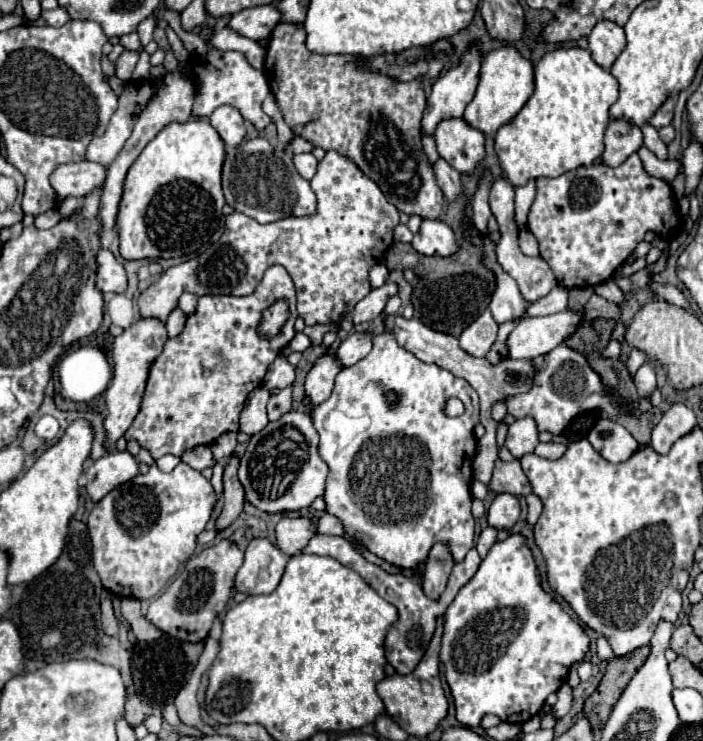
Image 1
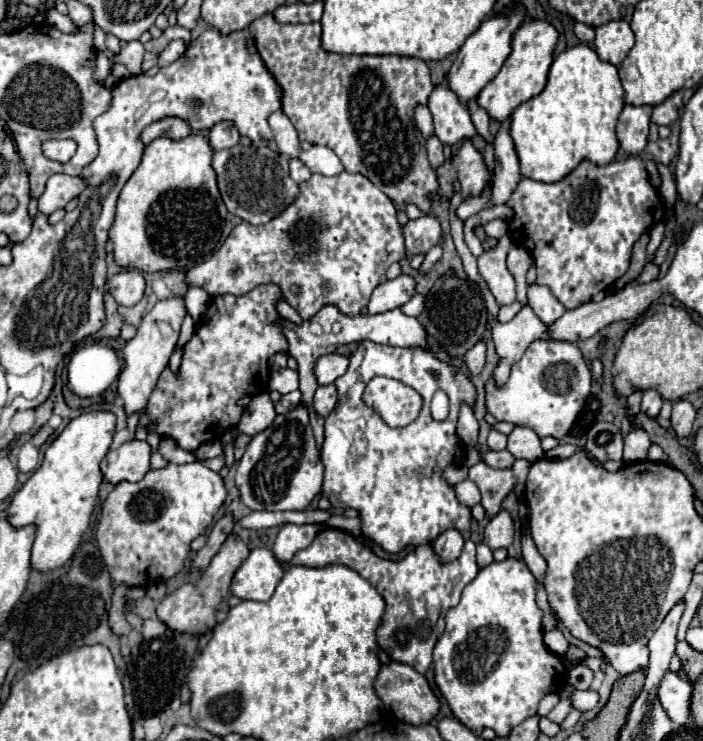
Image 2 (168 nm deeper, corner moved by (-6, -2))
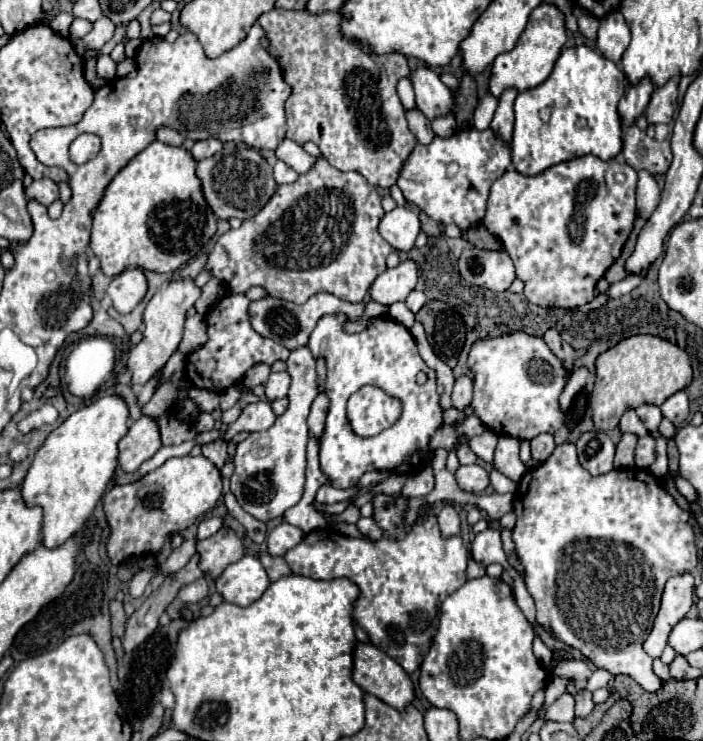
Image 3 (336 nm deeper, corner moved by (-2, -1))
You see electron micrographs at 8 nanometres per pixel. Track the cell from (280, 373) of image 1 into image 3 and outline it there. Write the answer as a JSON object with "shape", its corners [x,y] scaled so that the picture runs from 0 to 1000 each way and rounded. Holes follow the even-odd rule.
{"shape":[[[400,501],[400,503],[385,503],[380,517],[377,517],[377,536],[383,541],[391,541],[391,538],[403,538],[408,536],[408,528],[411,528],[411,503],[408,501]]]}

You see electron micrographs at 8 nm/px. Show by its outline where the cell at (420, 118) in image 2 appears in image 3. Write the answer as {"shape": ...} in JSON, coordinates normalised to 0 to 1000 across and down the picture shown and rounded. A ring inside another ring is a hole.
{"shape":[[[568,107],[565,112],[565,128],[573,139],[576,147],[587,147],[590,144],[590,128],[587,128],[587,115],[582,107]]]}

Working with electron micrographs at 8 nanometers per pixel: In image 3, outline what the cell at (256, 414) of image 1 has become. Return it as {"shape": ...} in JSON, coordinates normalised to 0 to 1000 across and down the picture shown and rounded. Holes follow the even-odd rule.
{"shape":[[[366,541],[366,544],[354,544],[346,549],[346,557],[340,560],[340,565],[334,571],[326,571],[317,592],[329,595],[334,584],[340,582],[377,582],[391,571],[391,557],[385,552],[383,541]]]}

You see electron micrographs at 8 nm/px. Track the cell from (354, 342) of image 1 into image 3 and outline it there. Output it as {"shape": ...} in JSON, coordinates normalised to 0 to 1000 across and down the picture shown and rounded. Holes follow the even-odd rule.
{"shape":[[[437,468],[417,471],[408,490],[408,503],[414,509],[414,522],[411,522],[411,549],[403,560],[394,563],[391,574],[380,582],[368,584],[354,584],[349,595],[337,601],[334,611],[334,638],[329,644],[329,665],[337,671],[340,682],[346,690],[351,690],[357,698],[368,703],[383,703],[391,698],[400,698],[411,684],[422,682],[428,668],[431,668],[431,655],[434,655],[434,603],[437,603],[437,560],[445,538],[451,536],[451,503],[448,503],[448,482]]]}

